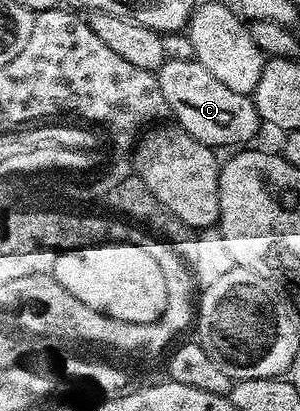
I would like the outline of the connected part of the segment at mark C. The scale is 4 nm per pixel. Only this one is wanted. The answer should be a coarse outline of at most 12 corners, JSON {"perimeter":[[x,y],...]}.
{"perimeter":[[196,59],[156,74],[172,120],[204,145],[245,147],[252,96]]}

